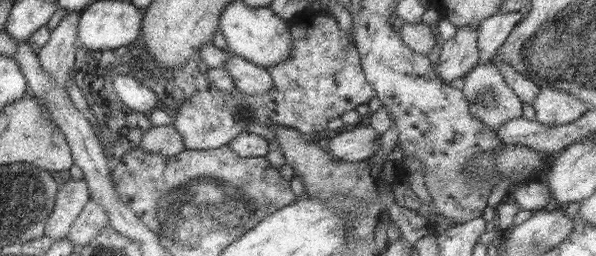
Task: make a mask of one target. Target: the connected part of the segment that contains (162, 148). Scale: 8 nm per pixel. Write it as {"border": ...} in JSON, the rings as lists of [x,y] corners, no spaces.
{"border":[[[173,124],[162,125],[162,127],[152,126],[143,135],[138,147],[145,152],[163,156],[173,156],[187,148],[182,135]]]}

